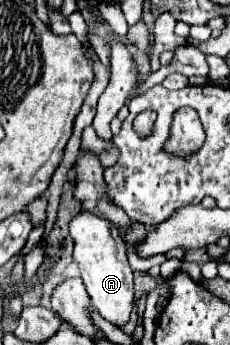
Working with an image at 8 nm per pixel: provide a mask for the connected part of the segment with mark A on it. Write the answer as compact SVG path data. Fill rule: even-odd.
M80 211L70 221L70 235L74 239L72 257L80 265L82 281L92 299L92 305L112 325L118 325L118 327L124 325L130 319L134 289L132 289L132 269L126 257L126 243L118 227L112 221L102 219L94 213Z

